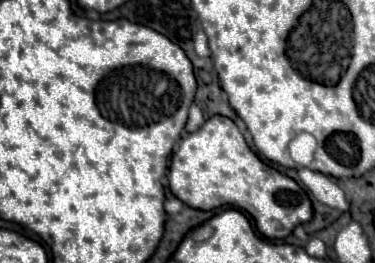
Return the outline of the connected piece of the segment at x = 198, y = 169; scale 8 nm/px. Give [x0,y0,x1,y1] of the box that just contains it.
[168,116,312,238]

